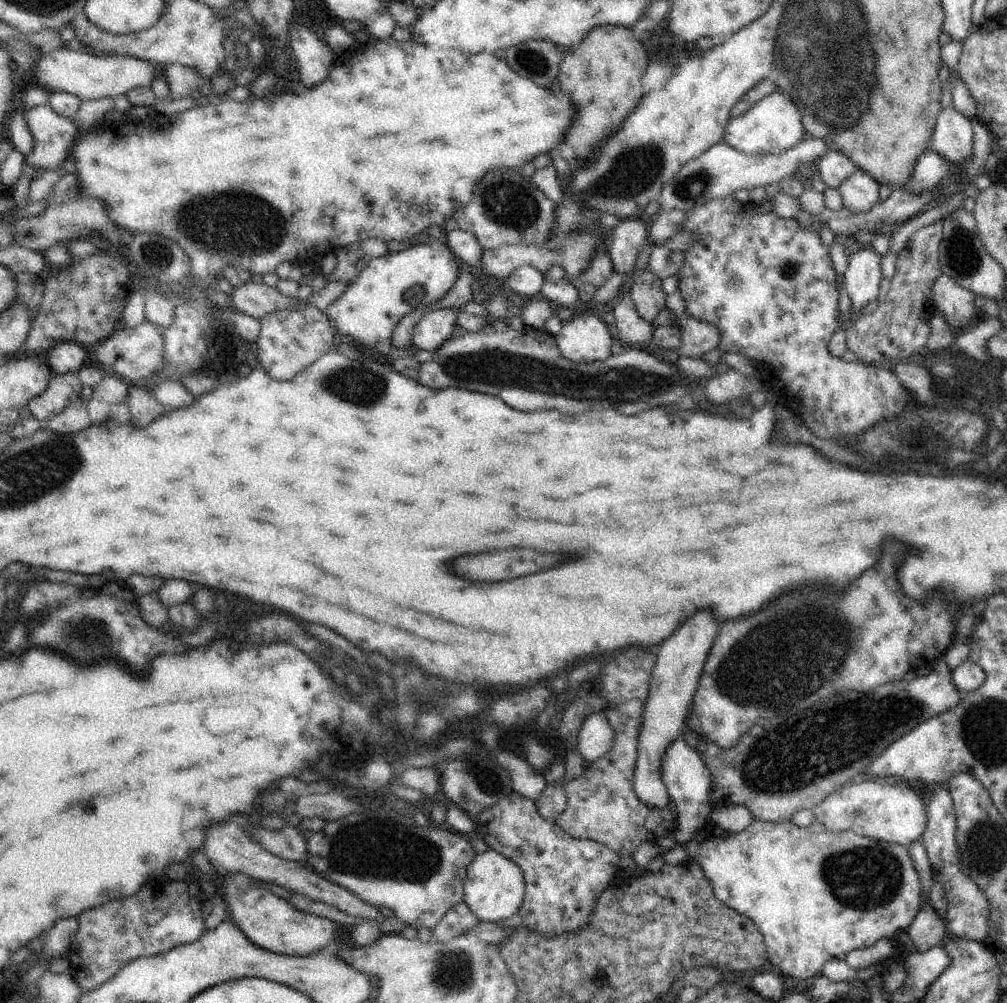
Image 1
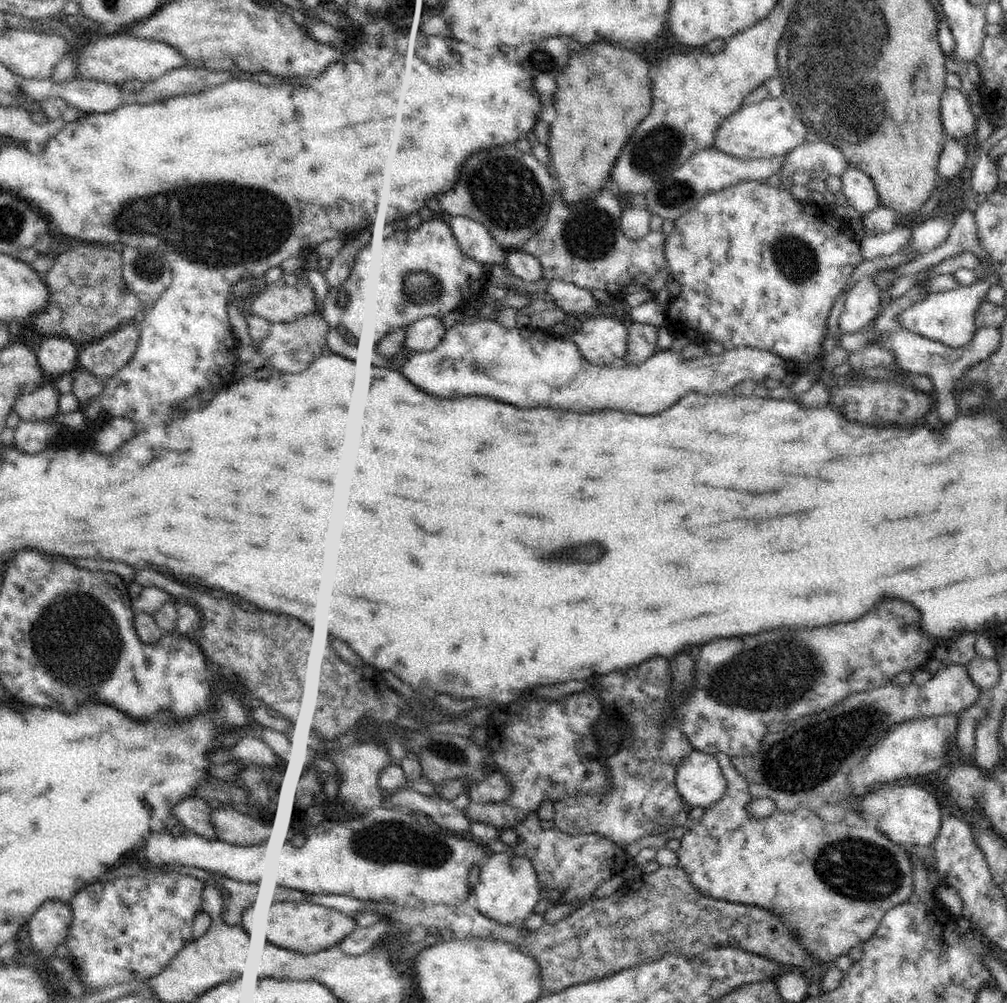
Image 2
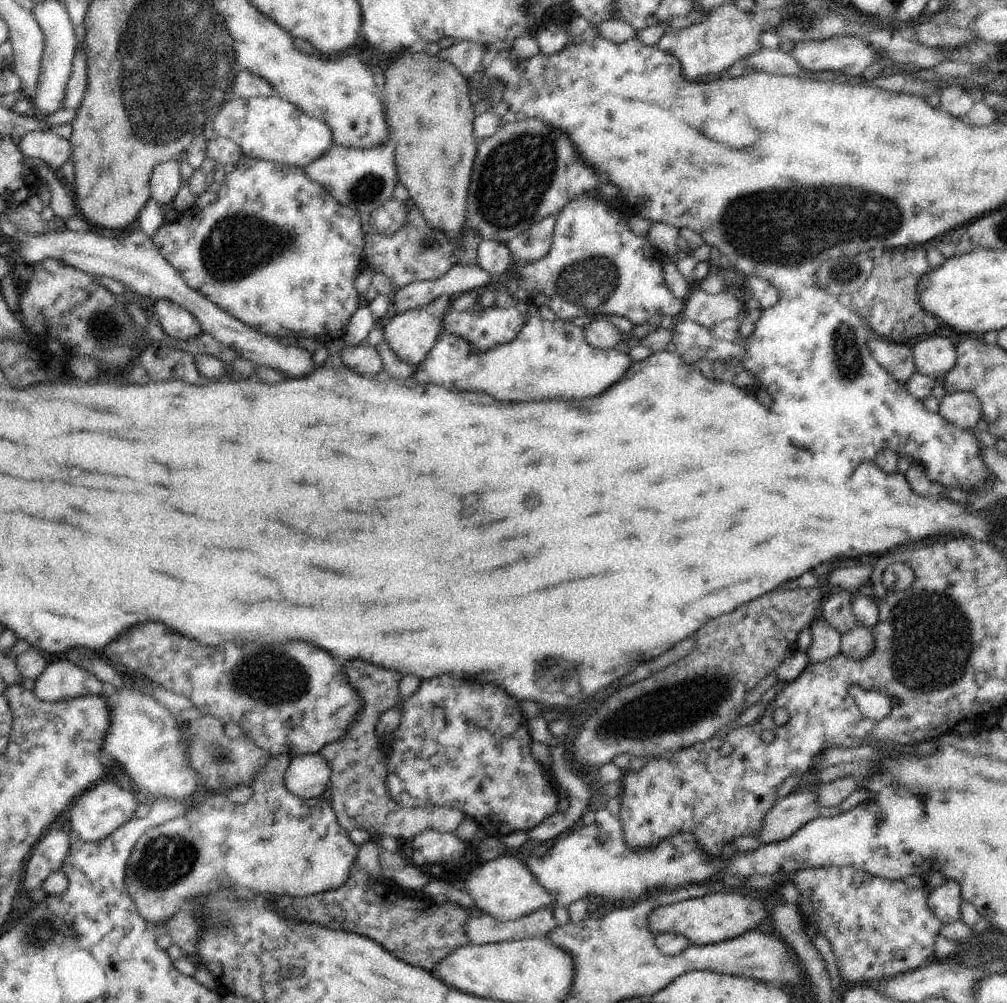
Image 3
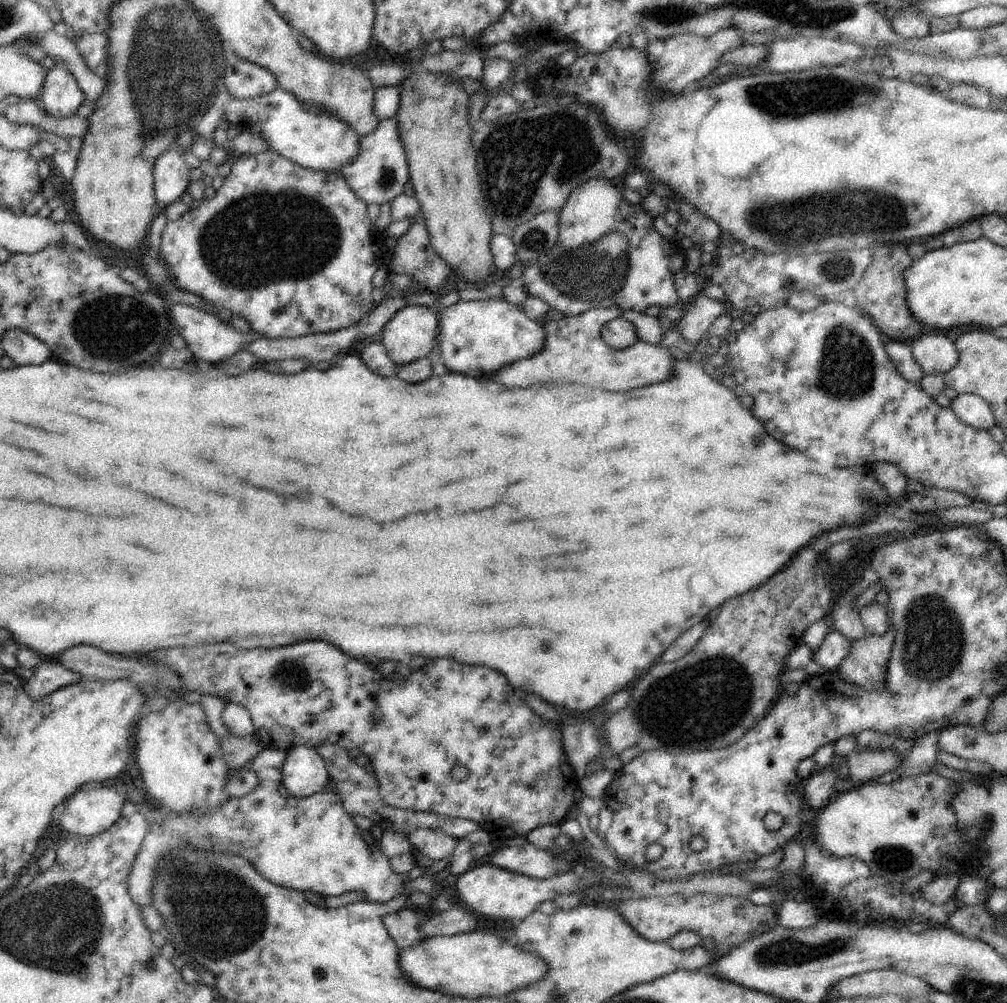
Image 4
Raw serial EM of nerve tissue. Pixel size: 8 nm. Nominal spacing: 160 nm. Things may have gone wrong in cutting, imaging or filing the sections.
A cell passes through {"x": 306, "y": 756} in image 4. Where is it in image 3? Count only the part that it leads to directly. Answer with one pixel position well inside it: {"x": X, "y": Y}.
{"x": 307, "y": 777}

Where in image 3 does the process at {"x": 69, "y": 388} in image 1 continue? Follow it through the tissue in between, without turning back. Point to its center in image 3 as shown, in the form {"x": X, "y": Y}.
{"x": 963, "y": 410}

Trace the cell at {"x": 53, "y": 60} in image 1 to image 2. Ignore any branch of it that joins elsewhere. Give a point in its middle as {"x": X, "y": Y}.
{"x": 116, "y": 60}

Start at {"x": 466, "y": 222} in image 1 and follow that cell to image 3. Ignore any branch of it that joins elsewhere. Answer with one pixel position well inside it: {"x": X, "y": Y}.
{"x": 525, "y": 172}

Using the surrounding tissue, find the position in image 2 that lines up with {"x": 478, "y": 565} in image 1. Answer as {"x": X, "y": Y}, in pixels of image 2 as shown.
{"x": 484, "y": 566}

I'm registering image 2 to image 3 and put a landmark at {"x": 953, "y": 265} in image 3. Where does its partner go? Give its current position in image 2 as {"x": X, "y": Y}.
{"x": 44, "y": 263}

